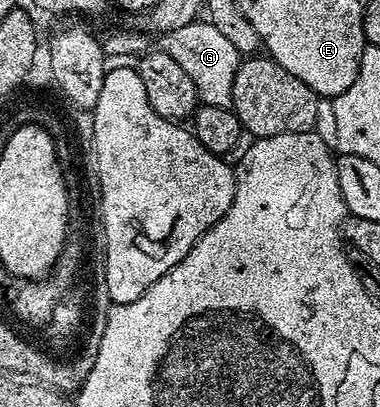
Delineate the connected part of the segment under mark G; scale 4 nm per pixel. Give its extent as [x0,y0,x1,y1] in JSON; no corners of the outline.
[158,20,241,109]

